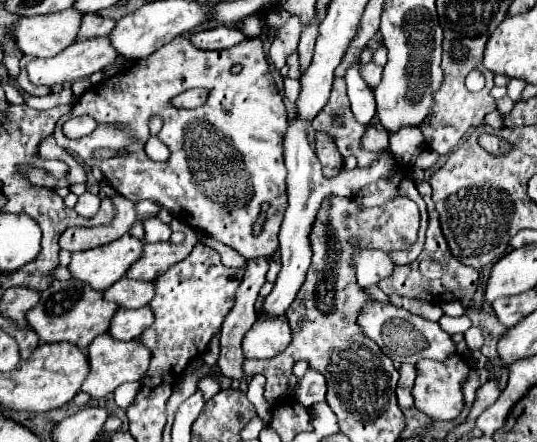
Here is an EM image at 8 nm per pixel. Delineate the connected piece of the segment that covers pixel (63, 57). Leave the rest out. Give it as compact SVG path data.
M91 38L91 40L83 40L83 42L73 42L73 46L67 46L61 54L53 56L53 58L45 58L45 60L31 60L27 64L27 74L29 80L35 86L59 86L59 84L67 84L67 82L75 82L77 78L85 78L91 76L93 72L99 70L107 70L109 66L115 64L117 52L113 50L113 46L109 46L109 38Z

